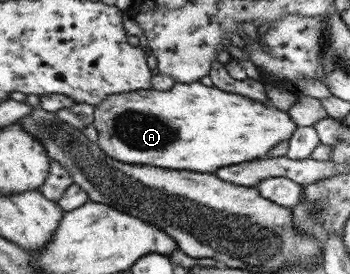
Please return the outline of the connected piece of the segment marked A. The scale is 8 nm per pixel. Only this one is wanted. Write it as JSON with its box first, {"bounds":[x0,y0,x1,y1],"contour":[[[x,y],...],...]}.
{"bounds":[92,81,298,172],"contour":[[[199,81],[174,82],[172,87],[165,91],[150,88],[107,96],[107,99],[93,107],[92,124],[97,132],[96,145],[116,161],[166,169],[210,172],[242,161],[263,159],[274,145],[288,142],[298,127],[288,112],[278,110],[270,102],[264,104],[214,86],[207,87]]]}

